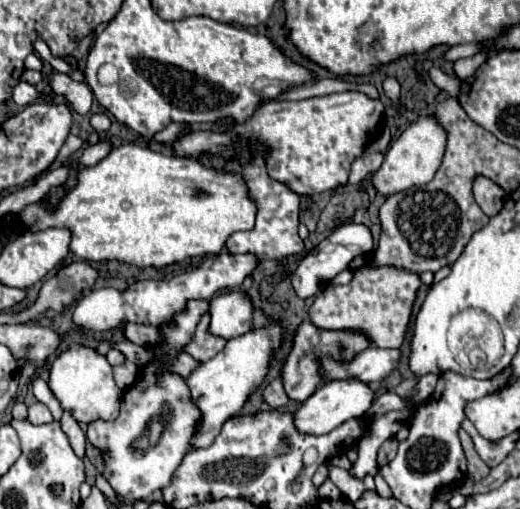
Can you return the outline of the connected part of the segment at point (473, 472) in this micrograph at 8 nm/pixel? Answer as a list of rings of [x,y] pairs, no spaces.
[[[463,429],[459,431],[459,439],[461,439],[461,443],[463,443],[463,449],[465,449],[465,455],[467,455],[467,461],[469,461],[469,465],[467,465],[467,477],[469,477],[471,481],[481,481],[481,479],[489,473],[489,467],[481,461],[481,457],[479,457],[477,451],[473,449],[471,437],[469,437]]]

